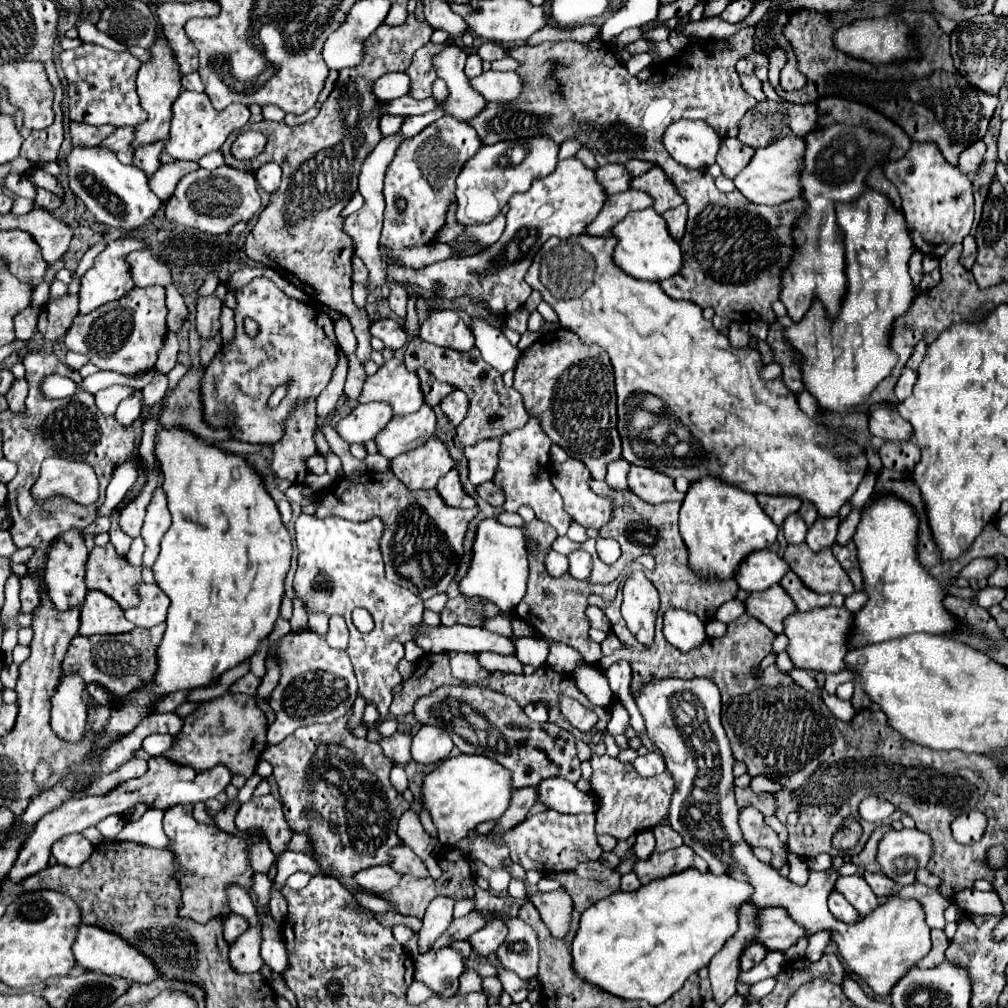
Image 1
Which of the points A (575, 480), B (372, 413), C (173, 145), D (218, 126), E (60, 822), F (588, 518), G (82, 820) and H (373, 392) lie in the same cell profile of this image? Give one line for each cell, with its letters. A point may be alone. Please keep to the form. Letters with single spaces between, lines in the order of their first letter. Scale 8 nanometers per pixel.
A F
B
C D
E G
H

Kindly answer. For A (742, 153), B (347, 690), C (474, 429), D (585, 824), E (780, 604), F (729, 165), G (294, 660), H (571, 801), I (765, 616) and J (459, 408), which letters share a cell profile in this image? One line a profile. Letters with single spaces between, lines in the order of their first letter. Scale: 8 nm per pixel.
A F
B G
C
D
E I
H
J

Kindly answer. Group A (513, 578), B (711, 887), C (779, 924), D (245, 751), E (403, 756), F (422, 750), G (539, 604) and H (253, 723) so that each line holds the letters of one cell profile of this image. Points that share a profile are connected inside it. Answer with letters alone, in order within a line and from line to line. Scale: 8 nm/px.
A
B
C
D H
E
F
G

